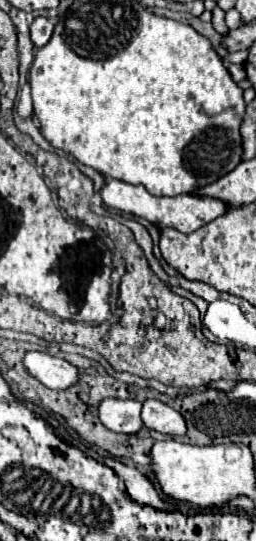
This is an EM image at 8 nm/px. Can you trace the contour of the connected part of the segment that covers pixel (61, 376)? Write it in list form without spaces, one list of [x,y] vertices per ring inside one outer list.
[[[25,352],[23,366],[33,378],[53,390],[69,388],[71,384],[75,384],[75,376],[79,376],[79,372],[75,372],[75,366],[47,352]]]

